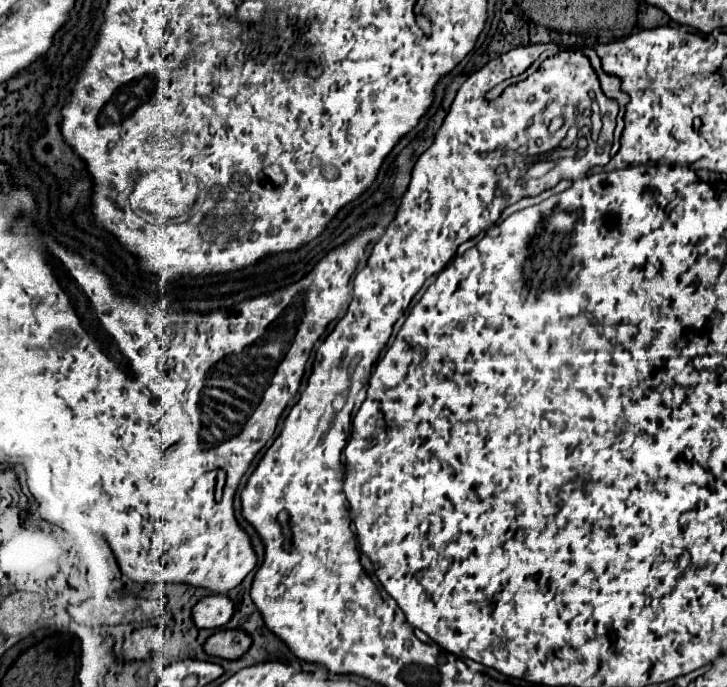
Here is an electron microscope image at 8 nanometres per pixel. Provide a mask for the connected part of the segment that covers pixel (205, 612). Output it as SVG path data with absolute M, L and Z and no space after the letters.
M208 595L192 607L192 621L198 629L224 627L234 613L234 603L226 595Z

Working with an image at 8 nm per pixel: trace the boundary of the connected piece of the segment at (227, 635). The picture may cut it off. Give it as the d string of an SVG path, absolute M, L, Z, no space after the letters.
M220 629L208 637L204 643L204 651L210 657L220 659L240 659L252 645L252 639L240 629Z

